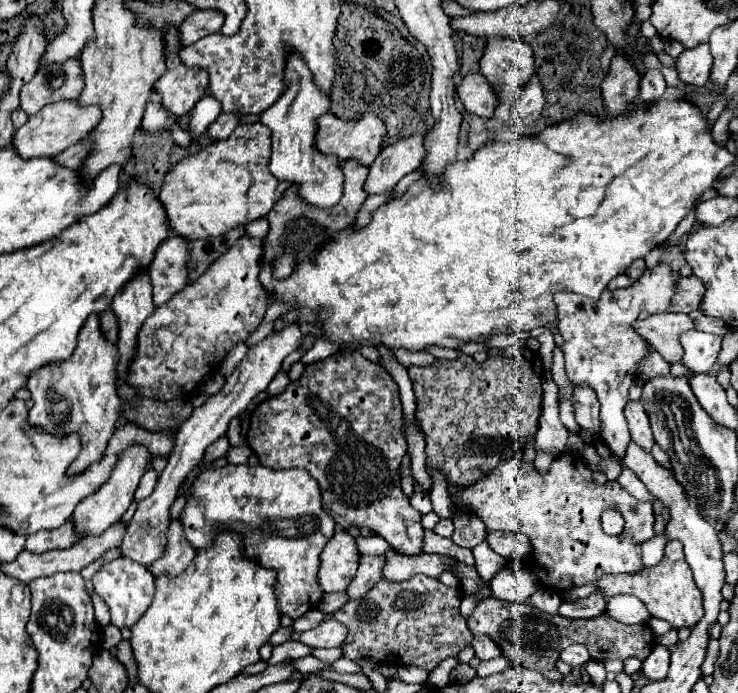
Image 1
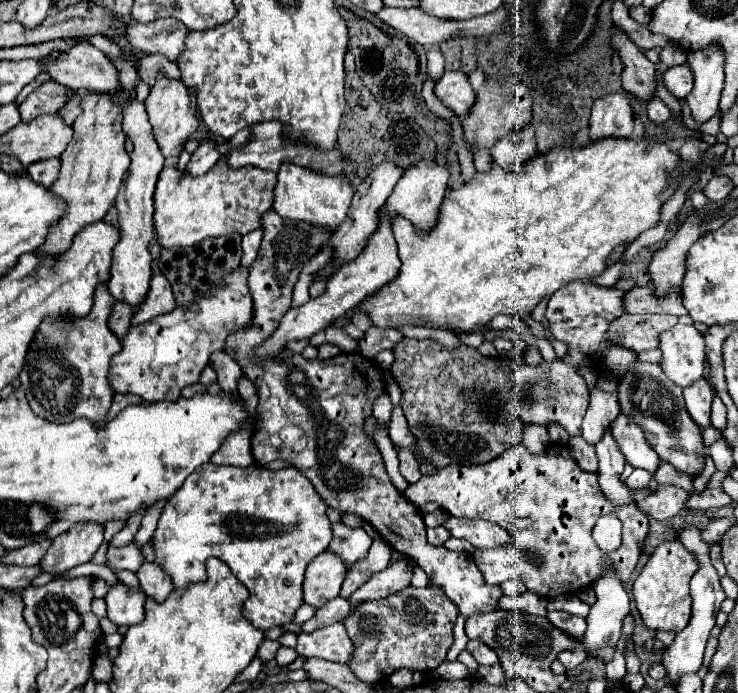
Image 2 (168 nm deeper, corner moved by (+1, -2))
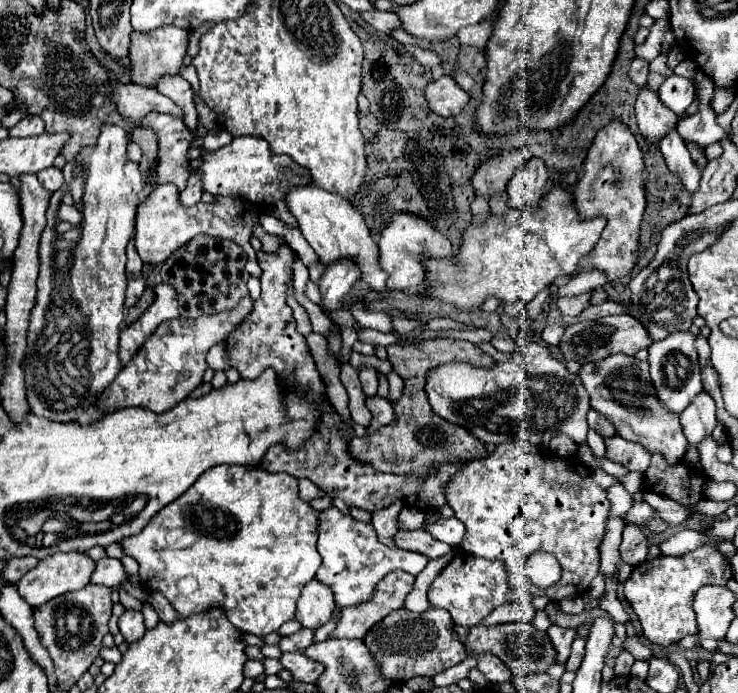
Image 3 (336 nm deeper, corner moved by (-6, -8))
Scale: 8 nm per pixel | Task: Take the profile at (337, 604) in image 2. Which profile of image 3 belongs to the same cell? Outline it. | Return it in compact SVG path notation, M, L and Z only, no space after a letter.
M298 630L290 636L282 636L278 642L278 648L282 652L304 652L306 646L312 644L312 636L314 636L312 630Z

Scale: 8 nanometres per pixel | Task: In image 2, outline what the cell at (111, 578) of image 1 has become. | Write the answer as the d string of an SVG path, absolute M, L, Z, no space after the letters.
M123 582L109 586L105 596L107 618L115 626L133 626L145 618L145 600L147 594L141 588L129 588Z

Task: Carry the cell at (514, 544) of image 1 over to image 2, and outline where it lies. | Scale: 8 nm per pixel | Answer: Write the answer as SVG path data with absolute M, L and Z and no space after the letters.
M449 518L443 524L451 536L469 540L475 548L501 548L509 542L509 534L497 524L485 520L467 520L467 518Z

